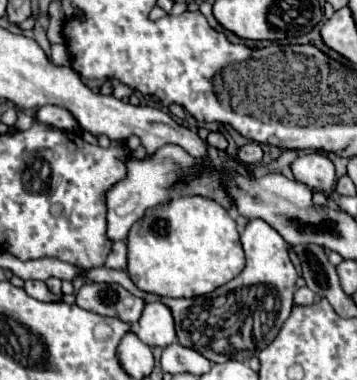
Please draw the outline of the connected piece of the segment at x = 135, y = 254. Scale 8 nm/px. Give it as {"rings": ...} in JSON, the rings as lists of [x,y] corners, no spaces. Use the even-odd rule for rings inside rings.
{"rings":[[[174,196],[170,202],[146,210],[128,232],[128,274],[140,290],[150,294],[166,298],[202,296],[236,278],[242,268],[244,250],[236,232],[236,222],[218,202],[204,196]]]}

